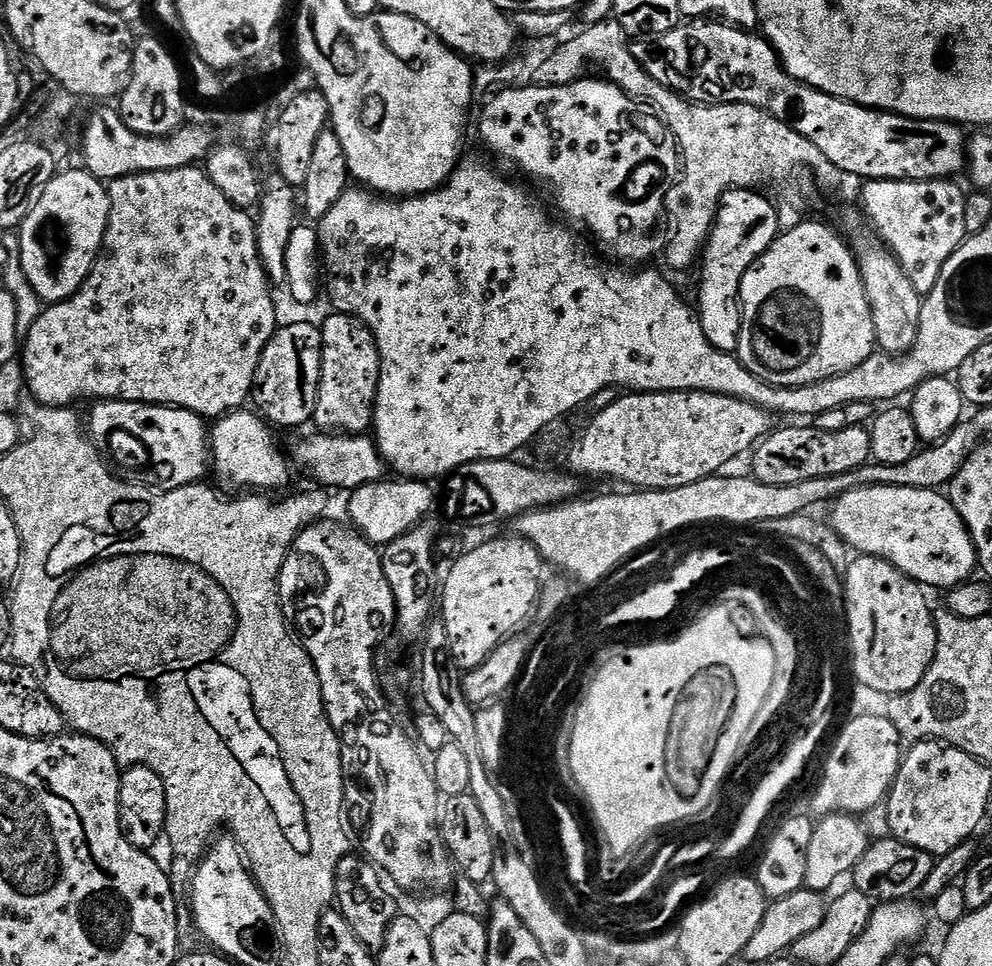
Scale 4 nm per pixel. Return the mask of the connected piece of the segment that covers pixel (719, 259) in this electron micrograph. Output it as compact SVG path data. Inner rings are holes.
M732 188L720 199L720 209L716 215L716 221L712 232L708 236L708 243L704 245L702 263L700 268L700 308L698 304L698 315L700 325L706 334L712 348L723 352L735 353L740 347L740 287L746 270L755 264L756 259L763 254L782 231L782 216L776 208L763 196L763 191L750 188Z

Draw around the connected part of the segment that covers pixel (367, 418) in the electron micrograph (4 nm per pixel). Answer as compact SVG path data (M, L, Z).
M331 314L332 316L328 316L324 320L324 324L322 323L322 327L320 328L320 337L322 338L322 342L324 345L322 346L322 354L320 355L320 389L318 390L318 398L316 399L316 414L314 417L314 424L317 424L317 429L323 430L328 434L364 434L372 428L372 419L376 414L376 395L378 394L378 382L380 381L380 351L378 350L378 346L376 345L376 339L374 338L374 334L365 326L362 321L360 321L357 316L345 316L343 314Z

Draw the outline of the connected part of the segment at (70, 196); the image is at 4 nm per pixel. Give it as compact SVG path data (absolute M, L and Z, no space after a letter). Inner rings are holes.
M61 171L53 176L18 229L22 270L26 270L34 294L38 294L45 305L60 304L71 298L88 281L88 275L102 255L110 218L108 190L91 172L79 171Z

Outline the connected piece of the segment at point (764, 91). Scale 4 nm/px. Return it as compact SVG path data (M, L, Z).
M716 18L689 19L681 22L669 32L649 39L645 48L637 47L635 54L650 78L654 78L664 88L671 88L685 100L698 104L749 104L770 113L774 118L787 120L792 129L802 138L814 142L838 170L849 177L861 176L861 181L869 180L946 180L956 178L965 171L968 163L969 137L959 124L947 120L915 120L909 116L898 116L895 112L882 112L875 108L864 108L837 96L812 88L789 76L779 56L763 35L721 22Z

